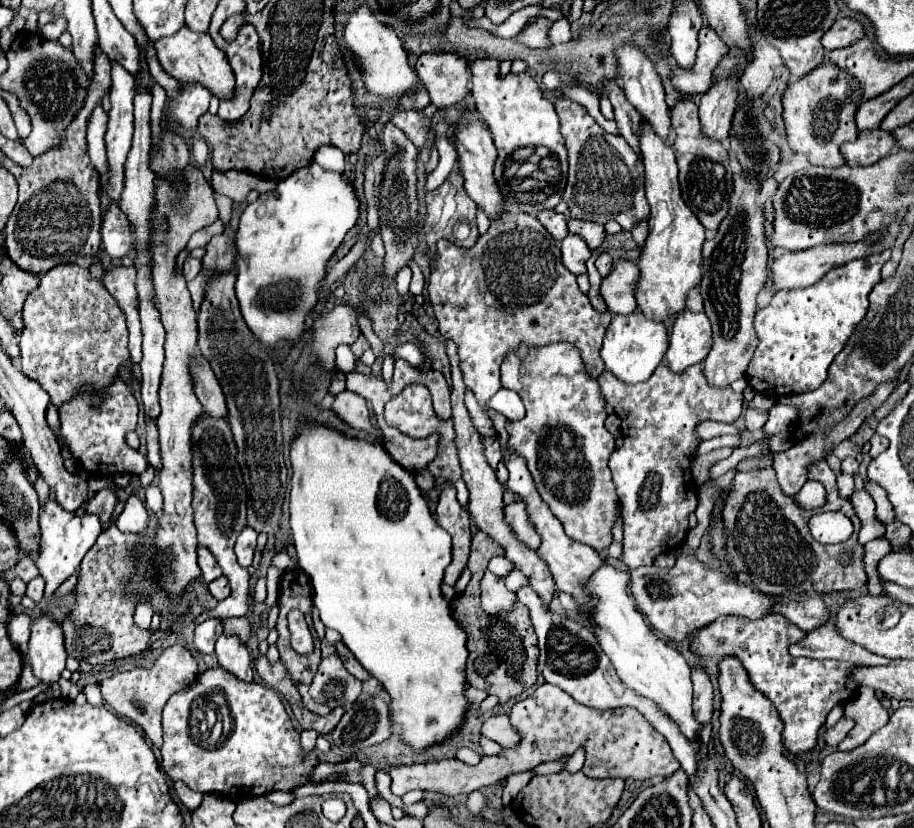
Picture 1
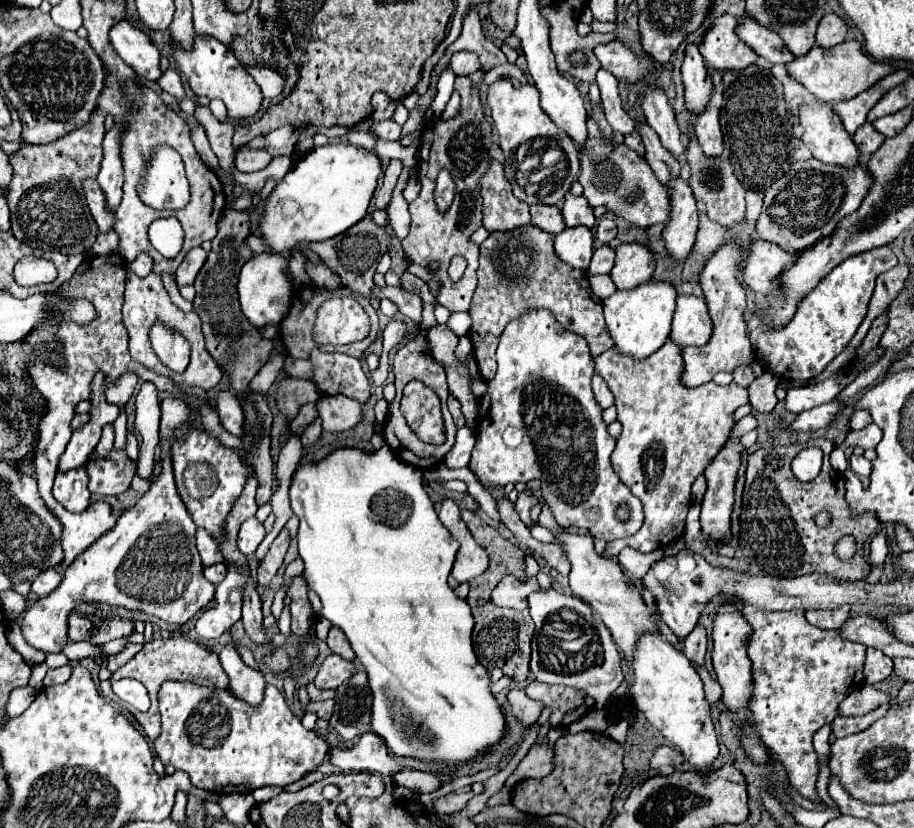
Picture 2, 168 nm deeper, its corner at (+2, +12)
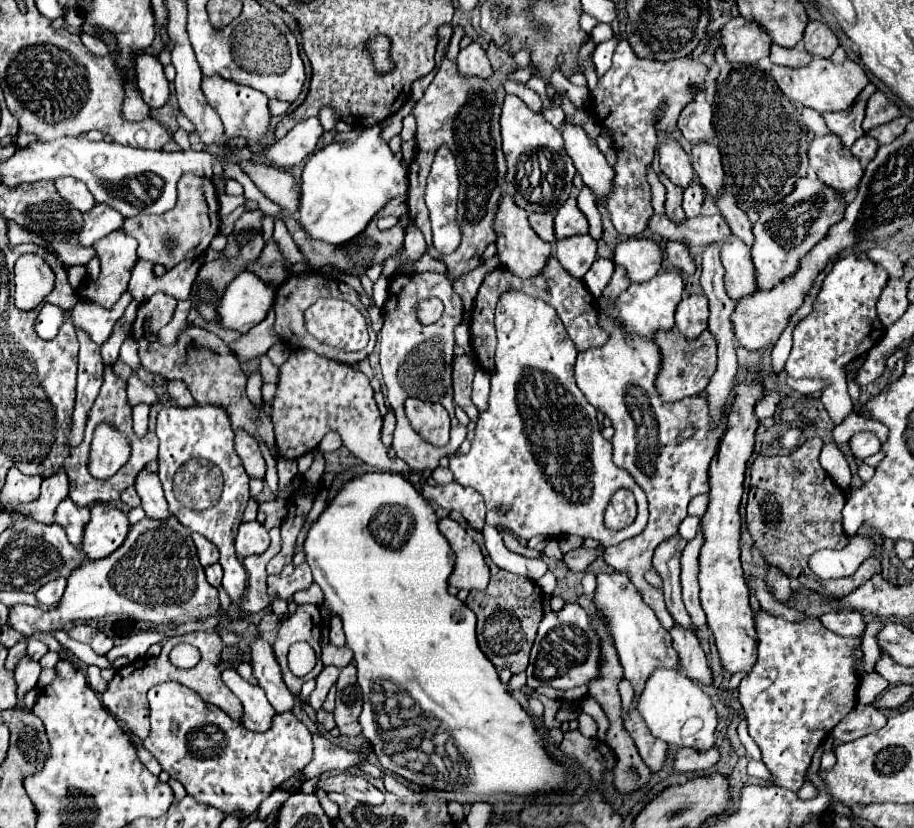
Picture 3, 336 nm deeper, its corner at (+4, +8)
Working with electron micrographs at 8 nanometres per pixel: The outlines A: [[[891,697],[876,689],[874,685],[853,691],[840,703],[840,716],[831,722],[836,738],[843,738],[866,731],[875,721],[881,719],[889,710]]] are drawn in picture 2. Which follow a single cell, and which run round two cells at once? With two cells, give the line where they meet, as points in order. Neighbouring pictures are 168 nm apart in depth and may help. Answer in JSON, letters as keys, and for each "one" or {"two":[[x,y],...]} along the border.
{"A":{"two":[[887,704],[884,703],[861,715],[840,716]]}}

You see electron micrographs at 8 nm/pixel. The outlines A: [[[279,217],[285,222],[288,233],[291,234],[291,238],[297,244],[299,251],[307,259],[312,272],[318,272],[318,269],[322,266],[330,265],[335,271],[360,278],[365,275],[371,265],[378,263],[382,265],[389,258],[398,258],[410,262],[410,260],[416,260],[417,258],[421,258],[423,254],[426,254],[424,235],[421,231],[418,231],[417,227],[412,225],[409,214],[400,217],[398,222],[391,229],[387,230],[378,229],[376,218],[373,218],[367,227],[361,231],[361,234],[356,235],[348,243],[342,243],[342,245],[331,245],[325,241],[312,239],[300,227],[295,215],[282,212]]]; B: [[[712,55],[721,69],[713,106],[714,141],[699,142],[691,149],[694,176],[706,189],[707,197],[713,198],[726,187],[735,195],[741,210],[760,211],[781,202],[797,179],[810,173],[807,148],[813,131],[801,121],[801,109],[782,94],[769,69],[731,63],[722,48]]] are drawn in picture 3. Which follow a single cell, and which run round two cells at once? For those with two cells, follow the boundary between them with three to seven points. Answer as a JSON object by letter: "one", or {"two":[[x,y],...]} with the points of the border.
{"A":{"two":[[411,224],[405,229],[401,258]]},"B":{"two":[[714,140],[721,157],[725,186]]}}

